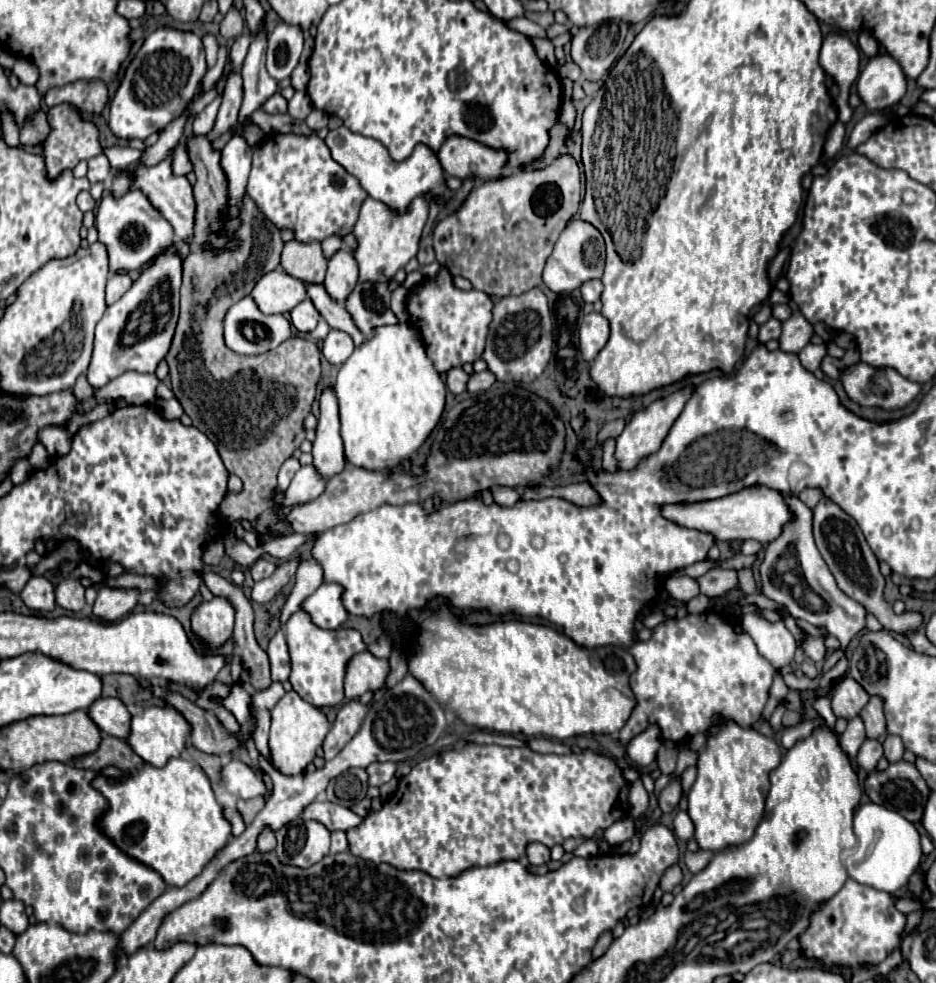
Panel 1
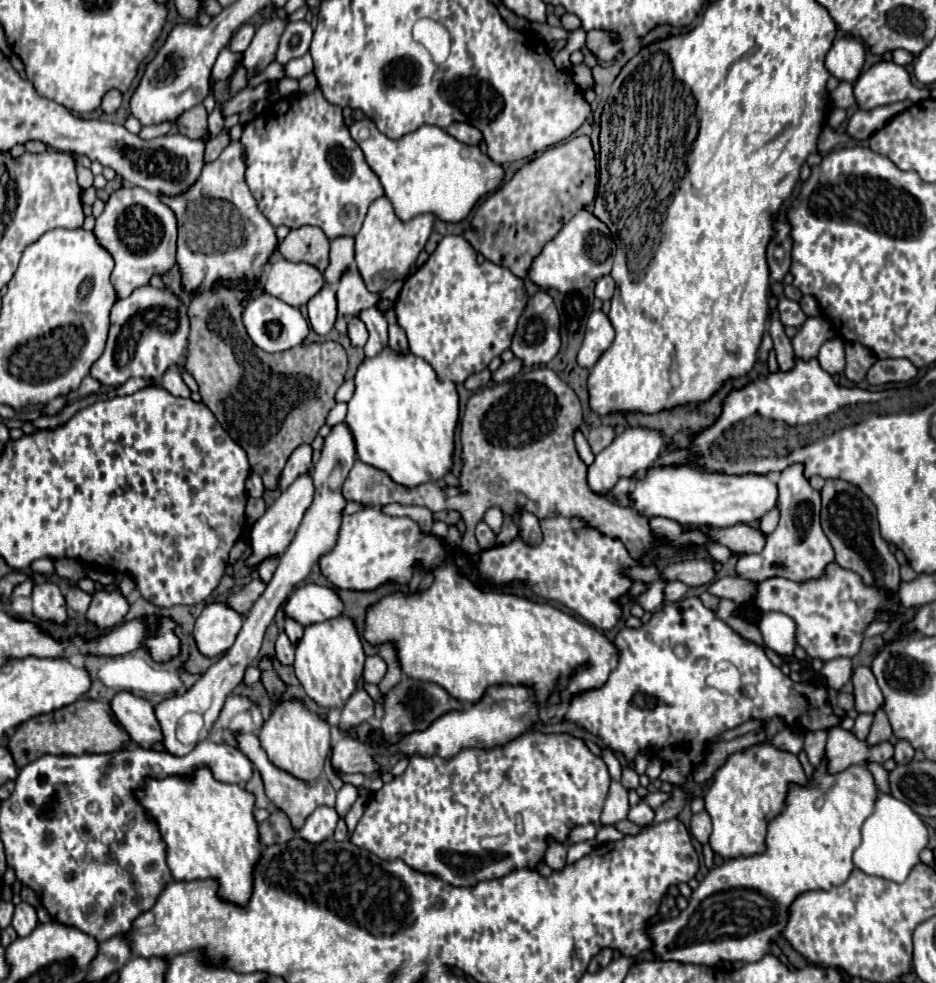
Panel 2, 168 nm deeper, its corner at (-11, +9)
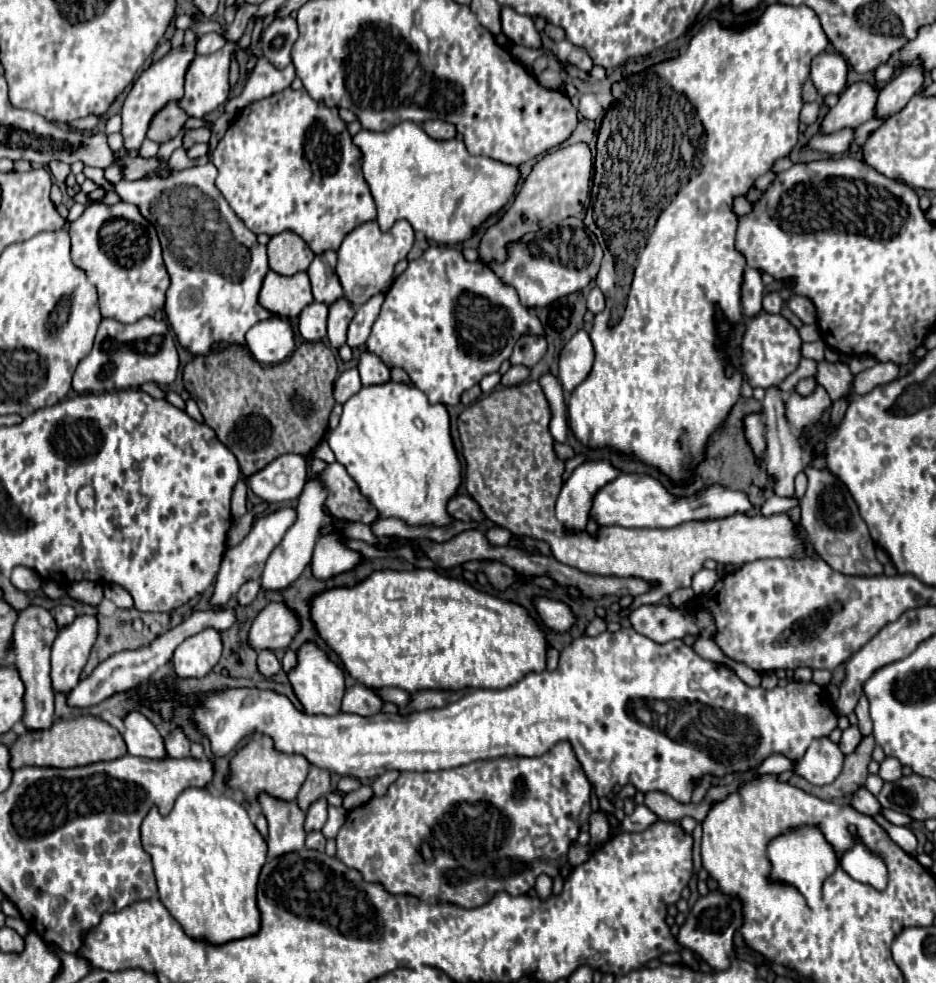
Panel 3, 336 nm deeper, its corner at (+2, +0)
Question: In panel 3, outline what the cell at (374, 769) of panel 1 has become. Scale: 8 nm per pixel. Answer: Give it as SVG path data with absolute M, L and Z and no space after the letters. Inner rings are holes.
M311 767L297 799L299 799L299 807L307 809L311 803L315 803L317 799L325 797L331 791L331 771L327 769L319 769L319 767Z

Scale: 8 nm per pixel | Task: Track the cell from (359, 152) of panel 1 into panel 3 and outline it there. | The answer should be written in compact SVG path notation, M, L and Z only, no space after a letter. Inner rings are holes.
M405 121L391 127L385 133L365 131L361 129L353 143L361 149L363 175L371 189L371 195L377 203L377 223L383 231L389 231L395 221L405 219L413 225L415 231L423 231L427 239L443 245L455 245L473 235L473 231L493 213L505 207L509 197L515 193L515 185L519 181L517 167L493 161L489 157L469 155L463 141L435 141L431 139L419 125Z

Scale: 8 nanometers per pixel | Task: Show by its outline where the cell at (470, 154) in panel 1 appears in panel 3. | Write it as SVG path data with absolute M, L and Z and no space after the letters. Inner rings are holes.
M427 121L427 123L423 123L423 129L425 129L425 133L427 133L429 137L439 139L439 141L455 139L455 135L457 135L455 125L445 123L445 121Z

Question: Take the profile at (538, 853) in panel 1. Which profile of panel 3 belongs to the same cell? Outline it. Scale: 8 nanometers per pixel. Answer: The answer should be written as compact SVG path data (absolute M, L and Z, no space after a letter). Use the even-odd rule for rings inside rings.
M539 875L539 879L537 879L537 883L535 883L535 889L537 889L537 895L541 897L541 899L547 899L549 895L551 895L551 877L549 875Z

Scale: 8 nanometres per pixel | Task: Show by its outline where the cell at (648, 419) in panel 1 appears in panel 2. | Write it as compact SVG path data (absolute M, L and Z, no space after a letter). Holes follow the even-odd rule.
M644 428L624 430L618 438L614 438L614 442L608 448L596 454L594 462L588 466L588 476L586 476L588 488L594 494L608 496L620 478L634 478L636 474L646 472L658 458L662 444L664 444L664 438L656 430L644 430Z

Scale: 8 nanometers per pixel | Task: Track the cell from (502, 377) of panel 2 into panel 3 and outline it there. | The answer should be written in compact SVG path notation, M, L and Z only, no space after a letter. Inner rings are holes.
M513 365L503 377L501 377L501 385L509 387L509 385L519 385L529 377L529 367L525 365Z

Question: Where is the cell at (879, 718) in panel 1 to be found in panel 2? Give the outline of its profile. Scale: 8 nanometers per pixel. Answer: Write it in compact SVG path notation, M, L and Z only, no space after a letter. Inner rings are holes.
M880 708L880 710L874 714L874 724L872 724L872 730L870 730L868 738L866 738L866 744L868 744L868 746L876 746L876 744L880 744L880 742L890 740L890 736L892 736L890 722L888 722L888 718L886 718L886 712Z

